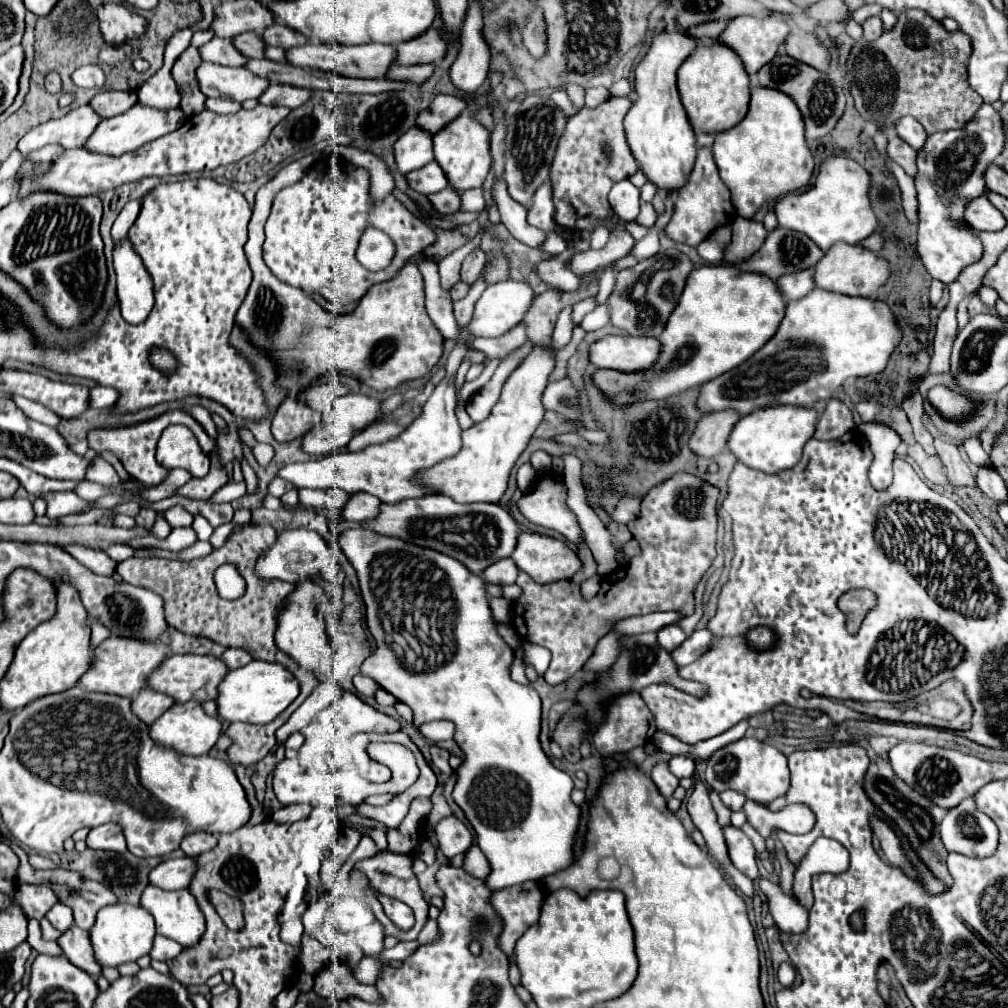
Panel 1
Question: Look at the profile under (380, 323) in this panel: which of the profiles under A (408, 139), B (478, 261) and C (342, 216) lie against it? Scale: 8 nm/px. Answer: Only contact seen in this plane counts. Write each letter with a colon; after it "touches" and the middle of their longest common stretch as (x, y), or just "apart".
A: apart
B: apart
C: touches (264, 237)

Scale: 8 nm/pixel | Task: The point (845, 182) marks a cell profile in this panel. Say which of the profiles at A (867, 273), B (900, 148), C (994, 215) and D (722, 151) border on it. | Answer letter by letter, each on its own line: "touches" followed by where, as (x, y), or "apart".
A: touches (841, 243)
B: apart
C: apart
D: touches (797, 190)

